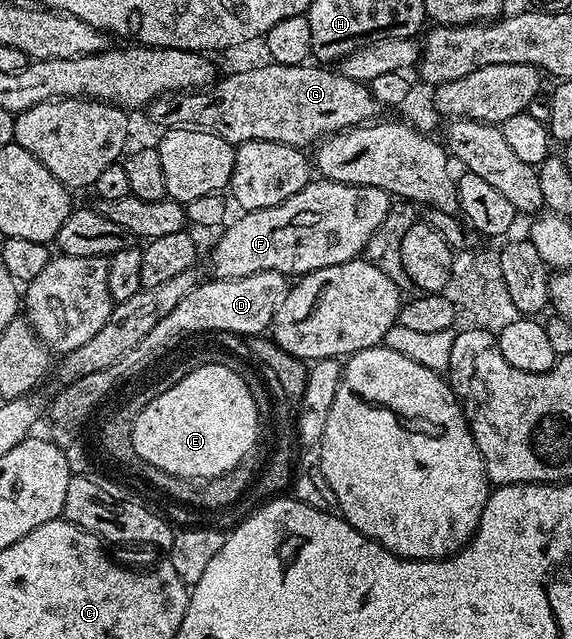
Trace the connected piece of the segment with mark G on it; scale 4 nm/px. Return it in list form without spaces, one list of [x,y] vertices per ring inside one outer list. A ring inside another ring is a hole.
[[[310,62],[296,66],[265,63],[259,68],[234,72],[223,80],[222,77],[215,79],[213,84],[204,88],[160,94],[151,104],[146,105],[145,115],[150,115],[151,122],[159,124],[159,129],[162,130],[195,128],[197,132],[216,134],[235,146],[253,140],[267,140],[303,150],[309,149],[309,144],[317,145],[333,133],[357,128],[360,124],[373,121],[379,115],[377,112],[380,112],[380,106],[370,93],[369,87],[352,78],[344,78],[344,74],[340,74],[333,67],[315,66]]]

